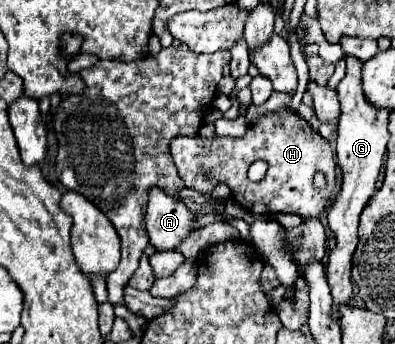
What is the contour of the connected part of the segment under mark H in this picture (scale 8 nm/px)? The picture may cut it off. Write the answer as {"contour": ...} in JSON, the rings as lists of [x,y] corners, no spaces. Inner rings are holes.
{"contour":[[[288,108],[258,118],[242,138],[216,136],[206,140],[200,136],[178,136],[170,142],[170,152],[186,188],[208,192],[218,182],[224,182],[232,190],[232,198],[254,214],[288,212],[306,218],[304,210],[308,210],[308,218],[320,218],[332,202],[336,188],[336,164],[328,140],[324,140],[306,120]],[[254,160],[268,162],[268,172],[260,182],[252,182],[246,176]],[[316,170],[326,174],[326,190],[314,188],[312,180]]]}

